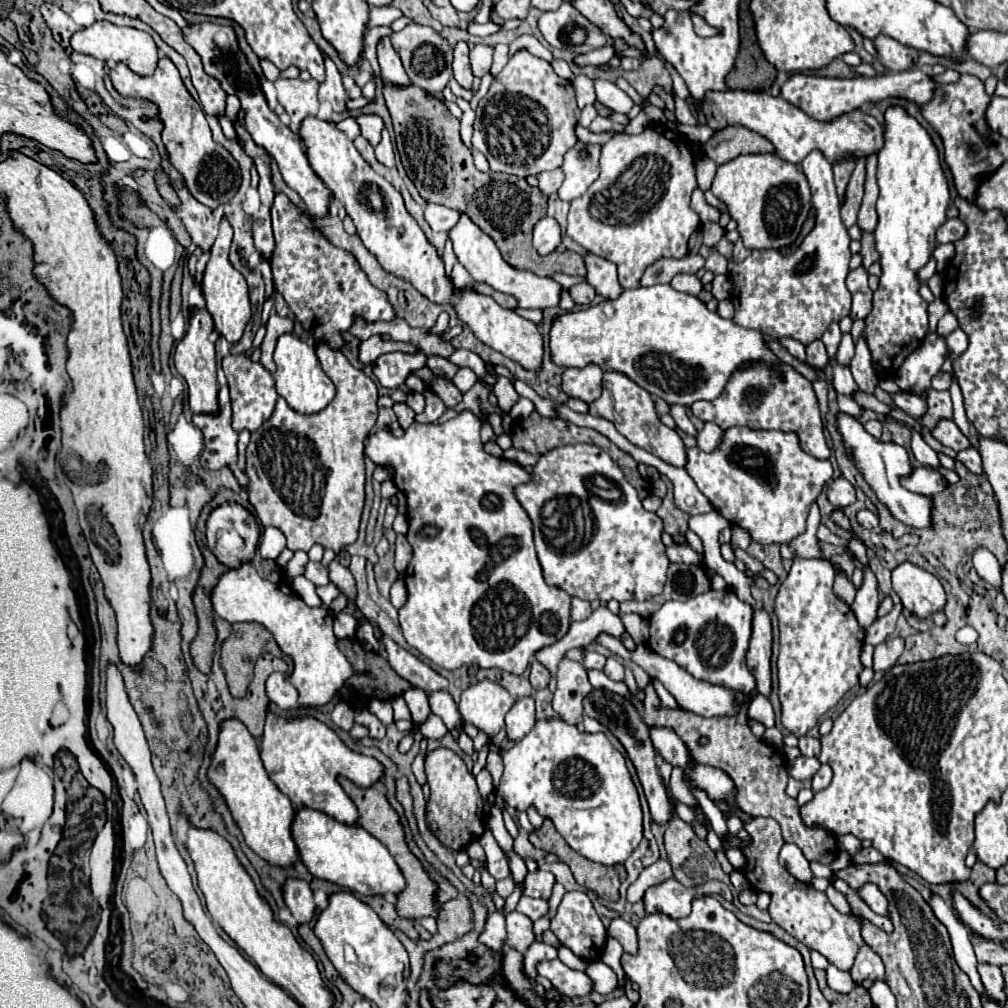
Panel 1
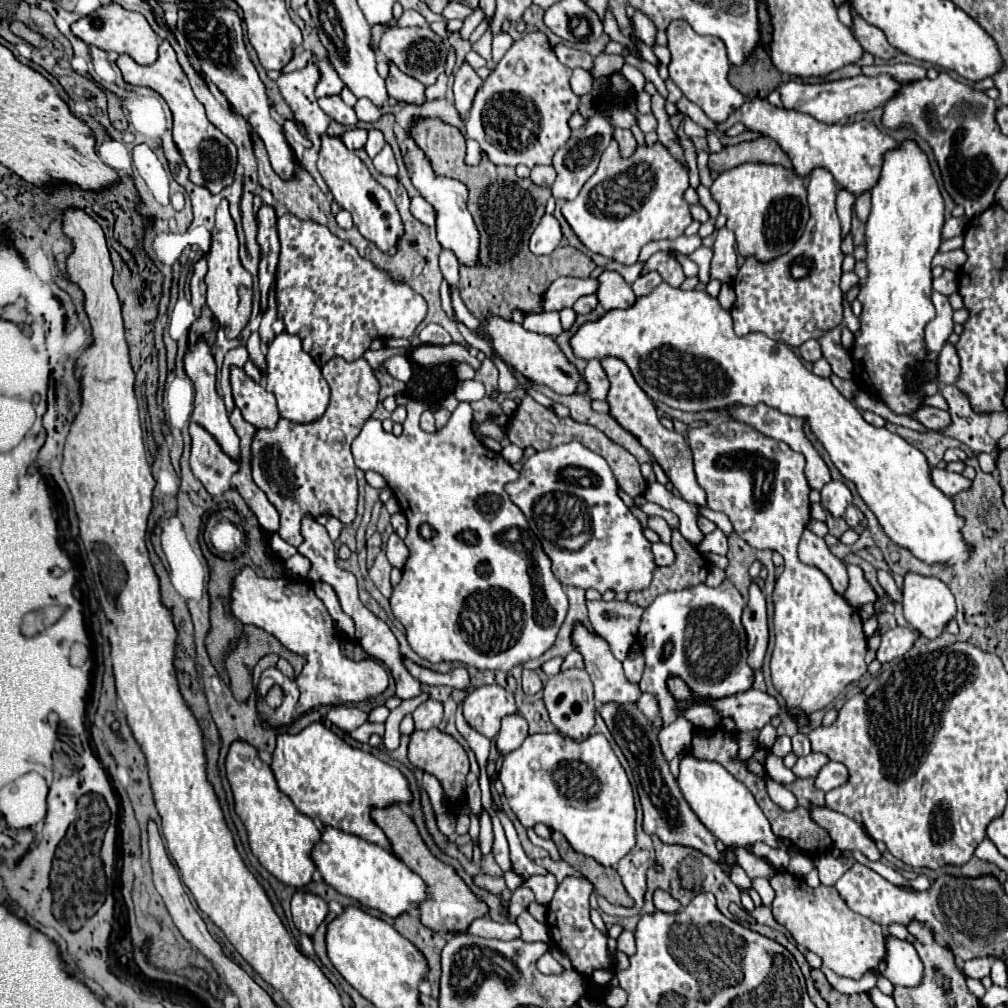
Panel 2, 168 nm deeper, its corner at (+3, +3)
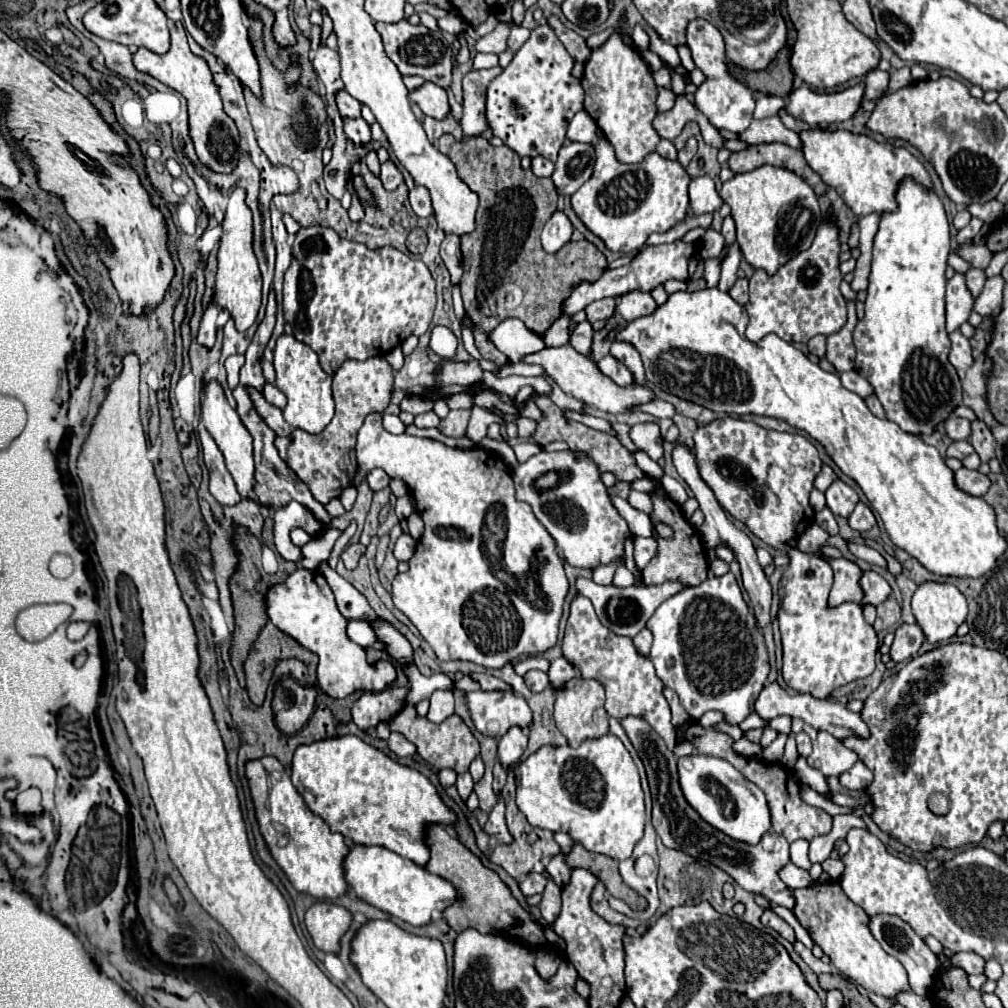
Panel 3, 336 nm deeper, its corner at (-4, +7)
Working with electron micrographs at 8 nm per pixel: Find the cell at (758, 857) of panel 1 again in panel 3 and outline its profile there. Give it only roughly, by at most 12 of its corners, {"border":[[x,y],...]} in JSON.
{"border":[[837,881],[795,889],[795,917],[845,977],[889,999],[899,959]]}

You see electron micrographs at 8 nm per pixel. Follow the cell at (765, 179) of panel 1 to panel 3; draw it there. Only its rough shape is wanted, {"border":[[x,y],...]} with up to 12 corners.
{"border":[[761,165],[725,181],[737,243],[773,275],[823,221],[803,177]]}

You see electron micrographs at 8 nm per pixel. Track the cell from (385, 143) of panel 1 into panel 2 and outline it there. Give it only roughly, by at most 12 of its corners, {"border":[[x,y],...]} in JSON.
{"border":[[384,145],[374,159],[380,175],[396,177],[394,153]]}

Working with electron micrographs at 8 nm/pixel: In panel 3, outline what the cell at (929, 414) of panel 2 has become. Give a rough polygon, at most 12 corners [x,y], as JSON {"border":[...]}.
{"border":[[947,417],[943,427],[953,441],[967,441],[971,425],[961,417]]}

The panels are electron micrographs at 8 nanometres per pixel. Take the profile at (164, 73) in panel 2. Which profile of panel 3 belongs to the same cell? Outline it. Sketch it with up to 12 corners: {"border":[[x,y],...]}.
{"border":[[183,25],[171,49],[139,47],[135,69],[187,99],[199,161],[231,173],[239,133],[223,111],[207,63],[189,51]]}

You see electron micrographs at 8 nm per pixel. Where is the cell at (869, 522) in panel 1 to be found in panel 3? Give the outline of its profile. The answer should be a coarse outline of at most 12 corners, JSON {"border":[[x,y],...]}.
{"border":[[857,503],[849,515],[855,531],[869,531],[875,517],[865,503]]}

